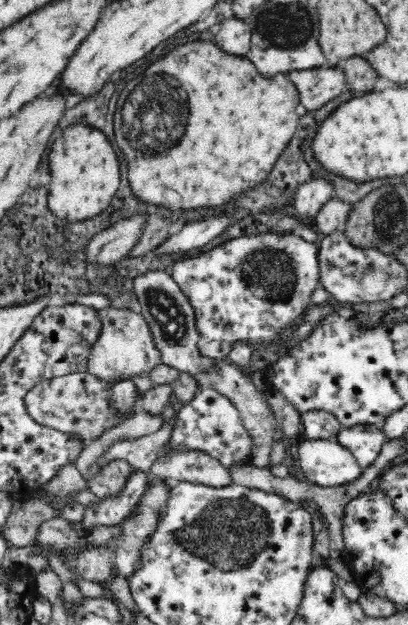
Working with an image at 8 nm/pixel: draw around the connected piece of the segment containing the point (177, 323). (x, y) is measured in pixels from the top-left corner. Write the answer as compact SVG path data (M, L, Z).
M168 270L145 271L143 274L131 278L128 287L131 288L133 297L141 306L141 316L147 321L155 349L161 353L162 364L189 373L198 382L200 388L211 387L211 389L219 392L219 395L227 397L237 407L243 426L246 426L246 430L253 440L253 447L245 464L260 470L271 471L270 453L273 442L283 440L284 436L277 426L275 415L269 409L267 394L254 385L251 376L243 375L233 365L229 365L223 360L218 362L217 359L201 354L198 347L200 335L196 328L193 307L185 293L173 281Z

